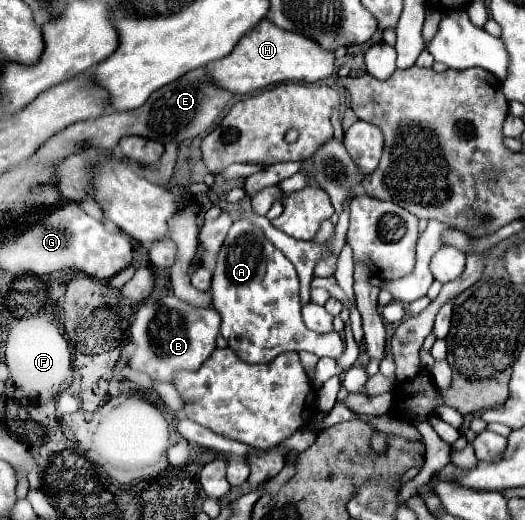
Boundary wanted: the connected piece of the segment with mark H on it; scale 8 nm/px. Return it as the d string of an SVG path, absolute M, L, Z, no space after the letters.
M263 19L237 43L227 57L209 63L207 71L219 87L235 95L251 95L283 81L315 83L331 77L335 71L335 51L325 51L323 47L317 47L313 39L305 39L305 35L297 35L295 31L283 31Z

